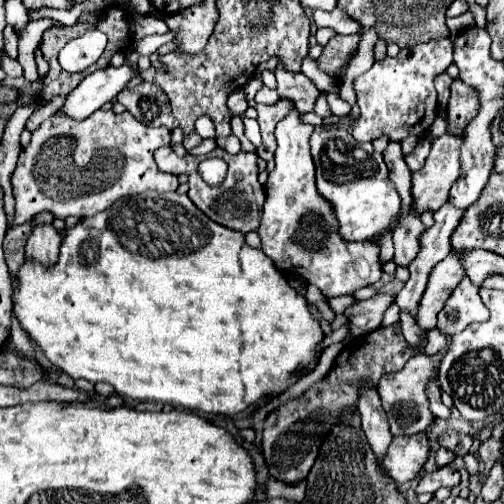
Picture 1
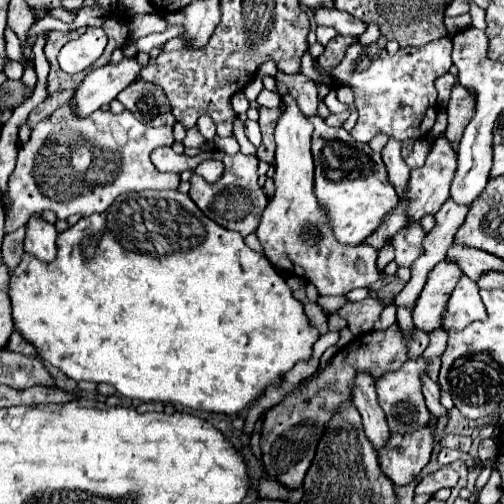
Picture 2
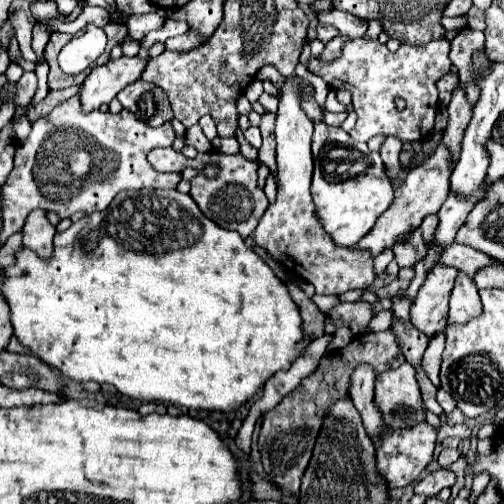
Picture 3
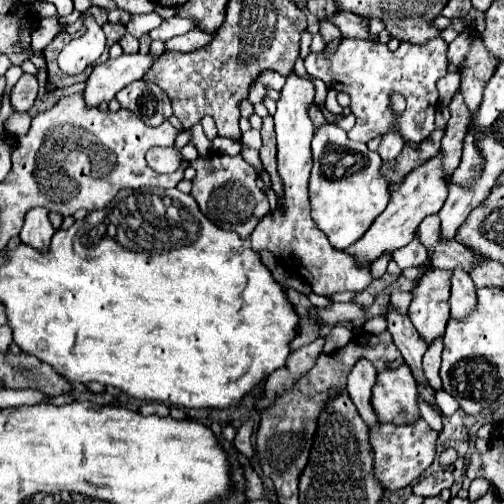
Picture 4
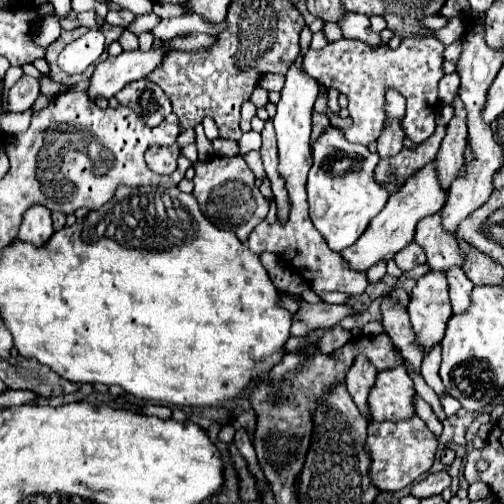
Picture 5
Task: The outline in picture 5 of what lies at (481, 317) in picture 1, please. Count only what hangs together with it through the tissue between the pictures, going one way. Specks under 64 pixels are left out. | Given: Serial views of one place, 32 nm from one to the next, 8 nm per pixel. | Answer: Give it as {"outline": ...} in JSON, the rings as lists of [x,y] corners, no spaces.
{"outline":[[[450,268],[448,272],[448,282],[450,282],[450,304],[452,304],[452,314],[464,314],[470,304],[472,304],[472,290],[474,284],[468,280],[462,268]]]}

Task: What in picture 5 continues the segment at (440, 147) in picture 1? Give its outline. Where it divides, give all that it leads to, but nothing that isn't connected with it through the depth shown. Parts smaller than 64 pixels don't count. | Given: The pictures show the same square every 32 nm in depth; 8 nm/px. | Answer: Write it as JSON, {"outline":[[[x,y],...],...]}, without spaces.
{"outline":[[[428,162],[424,168],[420,168],[420,172],[416,172],[414,176],[410,176],[390,198],[386,208],[380,212],[380,216],[376,216],[376,220],[372,220],[372,224],[366,228],[366,232],[356,240],[356,244],[348,246],[342,256],[352,264],[352,268],[356,270],[368,270],[372,264],[376,264],[378,260],[390,260],[396,252],[400,252],[404,246],[408,246],[414,240],[414,232],[416,232],[416,224],[428,216],[428,214],[436,214],[440,212],[440,208],[444,206],[446,200],[446,190],[442,188],[438,174],[436,174],[436,164]]]}

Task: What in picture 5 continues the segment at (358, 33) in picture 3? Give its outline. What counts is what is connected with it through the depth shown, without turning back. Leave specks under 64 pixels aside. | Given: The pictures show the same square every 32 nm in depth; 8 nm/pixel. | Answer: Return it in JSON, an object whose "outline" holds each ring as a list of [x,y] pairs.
{"outline":[[[346,12],[338,20],[338,26],[340,26],[344,38],[356,38],[356,40],[362,40],[362,42],[368,42],[368,44],[382,44],[380,34],[370,30],[370,22],[364,14]]]}

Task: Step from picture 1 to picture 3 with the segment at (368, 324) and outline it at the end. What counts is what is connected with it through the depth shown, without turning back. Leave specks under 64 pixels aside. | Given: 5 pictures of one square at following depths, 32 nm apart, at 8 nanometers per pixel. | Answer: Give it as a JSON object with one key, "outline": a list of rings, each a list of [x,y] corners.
{"outline":[[[360,300],[360,302],[352,302],[352,304],[350,302],[338,304],[332,312],[328,312],[328,316],[344,320],[350,326],[352,334],[360,336],[360,334],[368,332],[368,324],[376,316],[376,312],[374,312],[374,304]]]}

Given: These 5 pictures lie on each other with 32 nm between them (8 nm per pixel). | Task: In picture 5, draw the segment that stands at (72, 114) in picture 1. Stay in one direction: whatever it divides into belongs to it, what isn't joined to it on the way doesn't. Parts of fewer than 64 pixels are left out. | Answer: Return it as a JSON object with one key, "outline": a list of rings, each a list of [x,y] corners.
{"outline":[[[164,44],[160,50],[150,48],[148,52],[122,52],[116,58],[108,58],[106,62],[100,62],[90,78],[88,86],[88,98],[96,102],[98,98],[110,100],[116,92],[120,92],[126,84],[140,80],[160,64],[162,56],[170,52],[170,46]]]}

